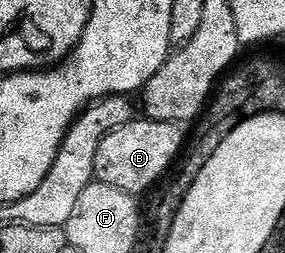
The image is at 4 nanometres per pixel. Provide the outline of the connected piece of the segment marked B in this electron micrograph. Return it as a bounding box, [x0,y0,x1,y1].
[94,119,184,195]

